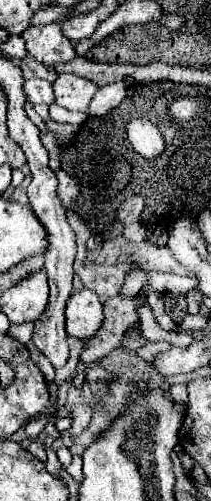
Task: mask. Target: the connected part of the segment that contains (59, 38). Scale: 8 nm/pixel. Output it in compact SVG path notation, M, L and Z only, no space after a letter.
M59 23L27 27L21 37L25 39L29 55L43 63L49 71L55 71L57 63L67 63L75 57L75 49L71 41L61 33Z

